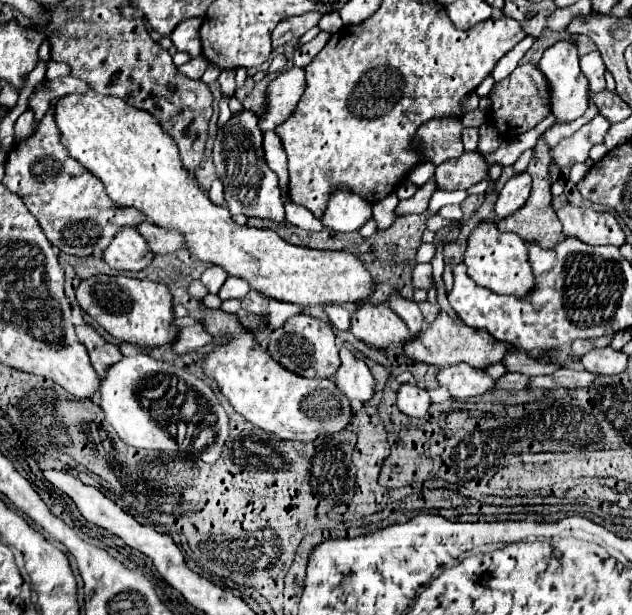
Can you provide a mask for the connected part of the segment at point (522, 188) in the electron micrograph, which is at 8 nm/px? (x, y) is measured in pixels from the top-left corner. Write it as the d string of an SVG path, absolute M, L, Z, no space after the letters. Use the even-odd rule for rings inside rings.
M528 172L516 174L504 184L504 188L500 190L500 196L496 200L496 206L494 206L498 218L514 214L526 202L526 198L530 194L530 184L532 184L532 180L530 180Z

